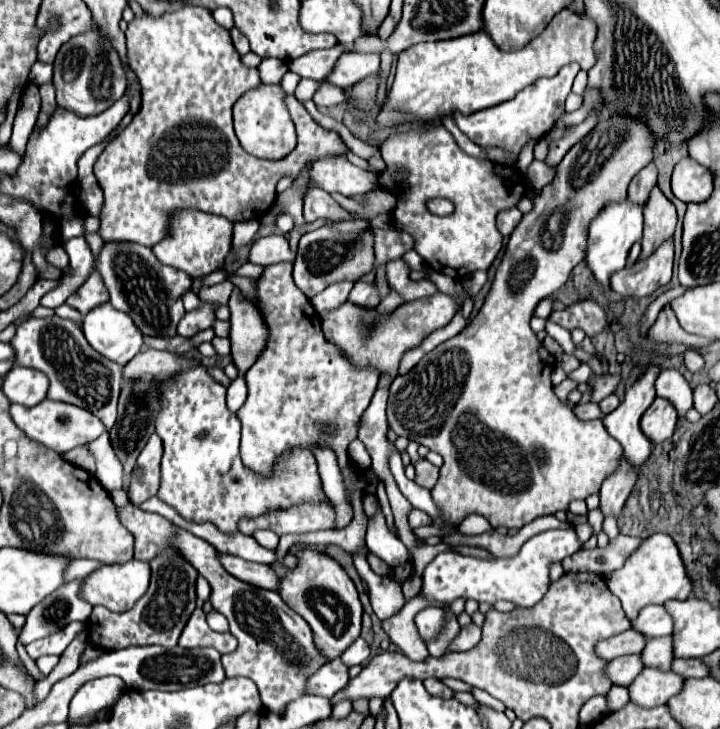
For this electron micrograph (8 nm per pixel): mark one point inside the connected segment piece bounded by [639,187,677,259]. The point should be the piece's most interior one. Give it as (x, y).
(660, 217)

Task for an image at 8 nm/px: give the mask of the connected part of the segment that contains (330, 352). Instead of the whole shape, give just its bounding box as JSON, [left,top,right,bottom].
[237,263,379,501]

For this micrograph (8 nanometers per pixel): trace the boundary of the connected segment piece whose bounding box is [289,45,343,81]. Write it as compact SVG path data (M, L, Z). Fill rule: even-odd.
M335 45L331 49L323 49L323 51L311 51L299 59L295 59L293 63L289 63L289 69L293 73L297 73L299 77L323 81L333 73L335 63L341 53L343 53L343 49L339 49L339 45Z

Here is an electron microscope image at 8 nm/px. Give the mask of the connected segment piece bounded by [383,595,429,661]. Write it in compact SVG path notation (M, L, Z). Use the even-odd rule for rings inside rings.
M417 595L409 603L405 603L405 607L395 617L383 621L385 633L411 661L423 661L425 657L429 657L429 651L427 651L425 643L421 643L421 639L415 631L415 625L413 625L413 617L423 607L429 607L429 605L427 605L427 601L423 601L423 597Z

